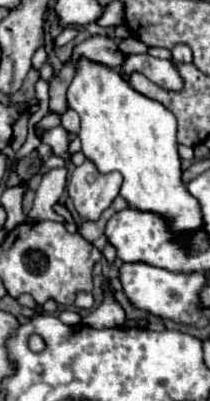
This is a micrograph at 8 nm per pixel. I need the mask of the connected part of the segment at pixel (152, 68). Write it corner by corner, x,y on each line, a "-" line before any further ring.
129,54
125,58
125,62
121,64
119,72
121,74
141,72
143,76
147,76
149,80
153,80
155,84
159,84
165,90
181,90
183,88
183,80
179,78
173,62
153,58
149,54

